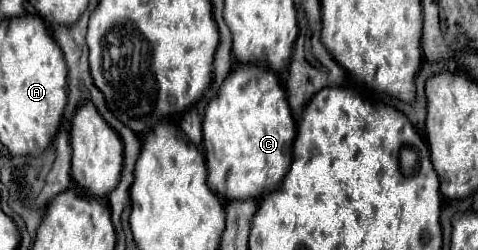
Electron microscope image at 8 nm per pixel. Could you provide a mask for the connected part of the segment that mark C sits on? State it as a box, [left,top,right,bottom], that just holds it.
[203,62,295,200]

